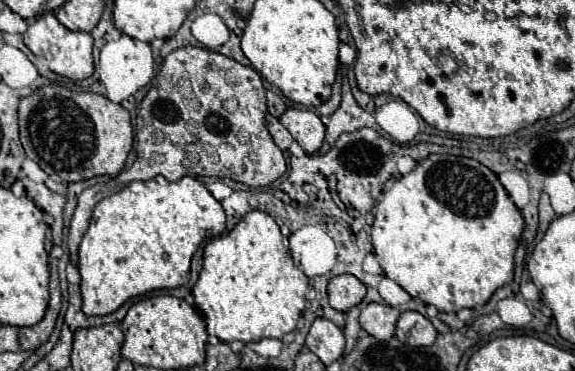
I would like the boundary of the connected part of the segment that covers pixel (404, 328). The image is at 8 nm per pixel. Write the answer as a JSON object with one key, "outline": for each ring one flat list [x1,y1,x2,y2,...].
{"outline":[[404,311,396,323,396,339,404,345,422,347,432,345,436,339,434,325,418,311]]}

